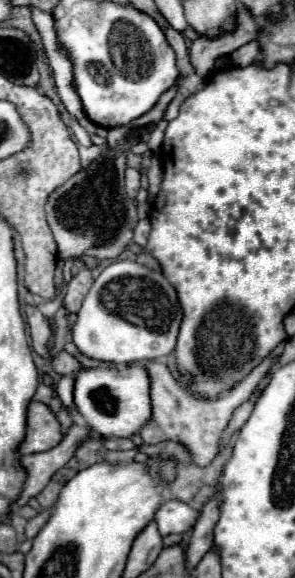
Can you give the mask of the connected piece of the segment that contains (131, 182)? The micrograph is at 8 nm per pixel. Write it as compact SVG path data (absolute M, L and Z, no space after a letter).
M127 168L127 172L125 172L125 188L127 188L129 198L137 196L139 184L141 184L141 172L137 168Z

